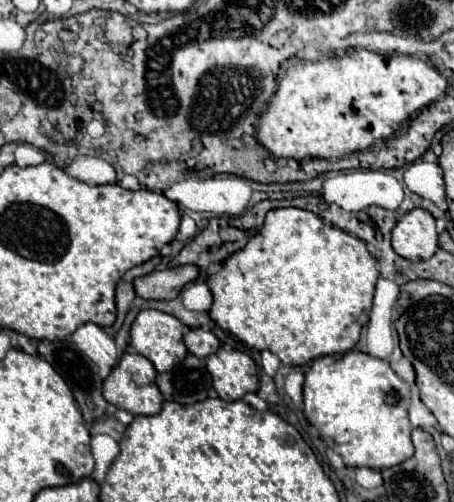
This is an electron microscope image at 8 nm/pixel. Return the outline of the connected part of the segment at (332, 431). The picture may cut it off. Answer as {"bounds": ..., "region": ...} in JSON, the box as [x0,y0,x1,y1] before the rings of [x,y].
{"bounds":[303,350,413,470],"region":[[[357,350],[315,358],[305,374],[303,404],[307,420],[347,466],[383,470],[413,454],[411,424],[407,418],[409,384],[381,358]]]}

